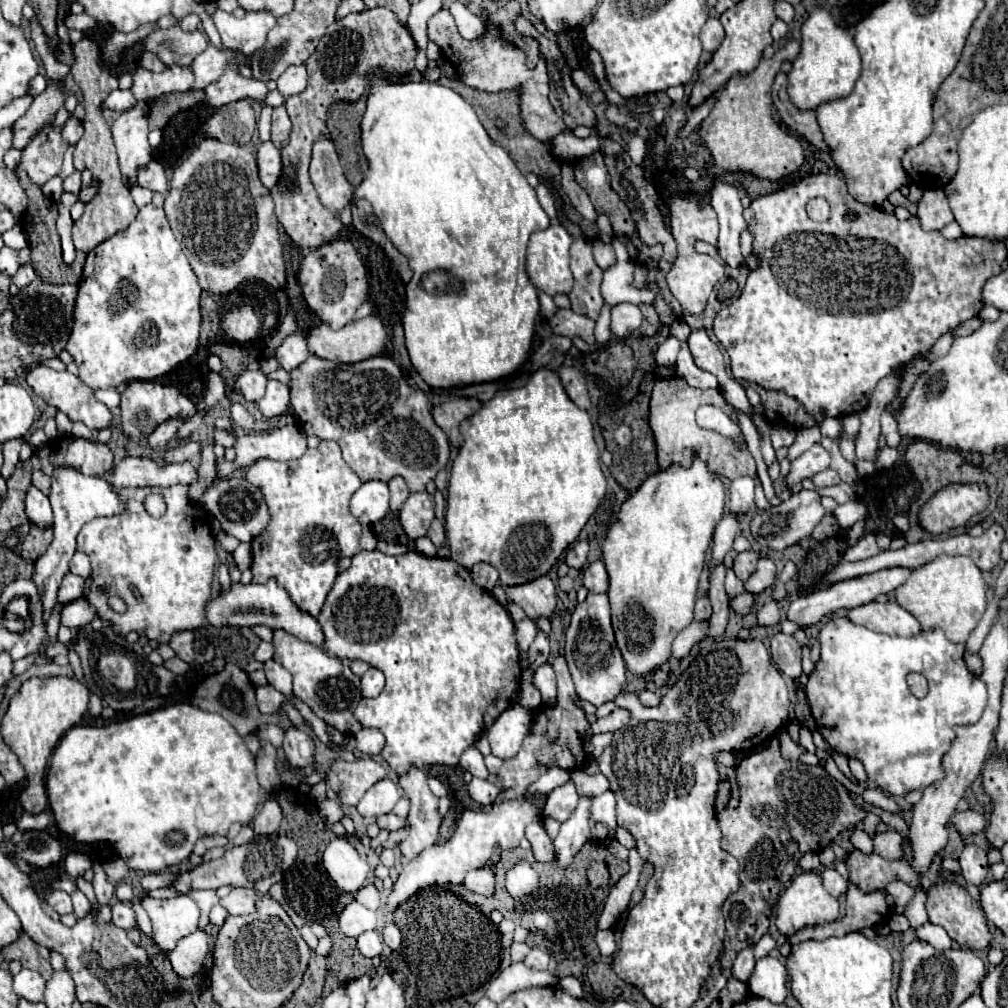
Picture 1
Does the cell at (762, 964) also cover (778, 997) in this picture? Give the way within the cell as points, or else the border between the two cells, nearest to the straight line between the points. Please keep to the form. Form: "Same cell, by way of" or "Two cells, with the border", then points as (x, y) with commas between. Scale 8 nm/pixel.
Same cell, by way of (774, 993)

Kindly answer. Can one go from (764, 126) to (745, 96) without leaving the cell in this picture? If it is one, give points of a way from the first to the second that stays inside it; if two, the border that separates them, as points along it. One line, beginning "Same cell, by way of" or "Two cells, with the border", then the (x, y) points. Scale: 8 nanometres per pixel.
Same cell, by way of (750, 115)

